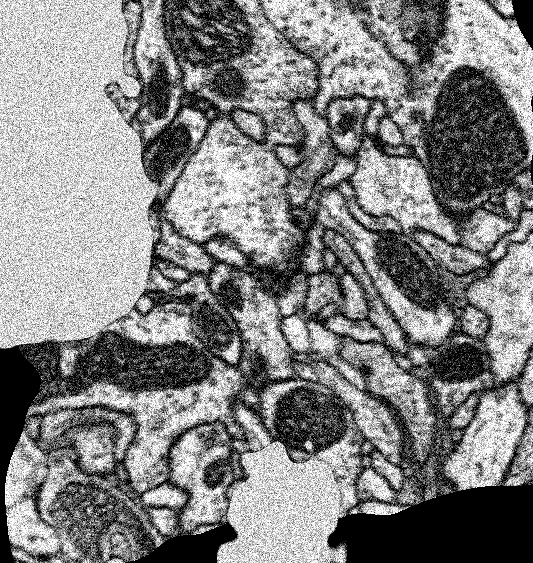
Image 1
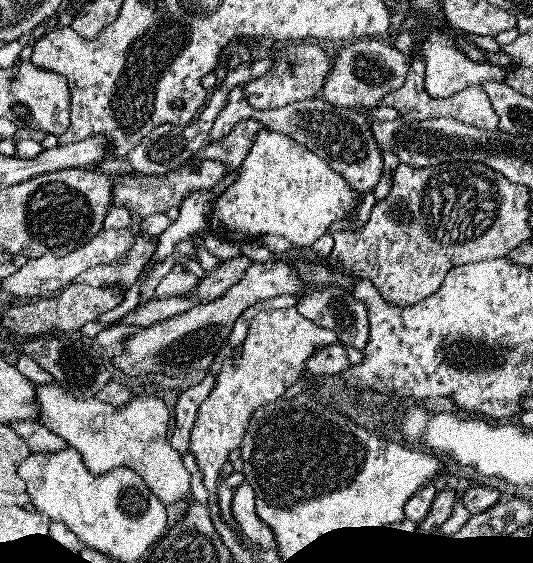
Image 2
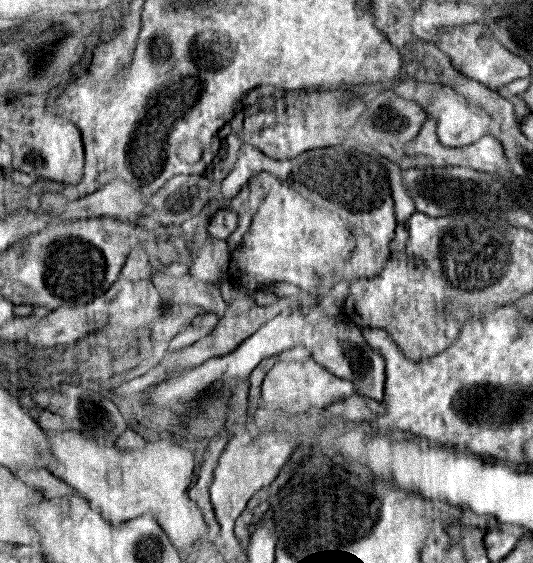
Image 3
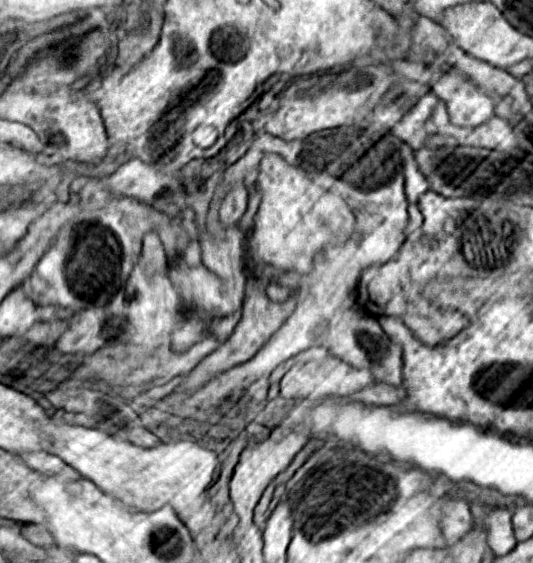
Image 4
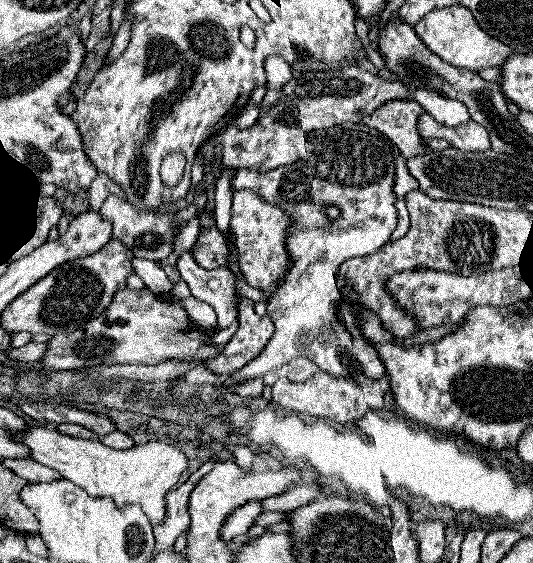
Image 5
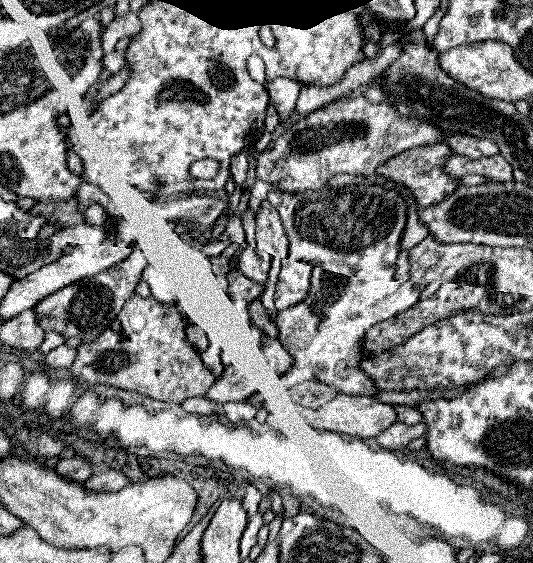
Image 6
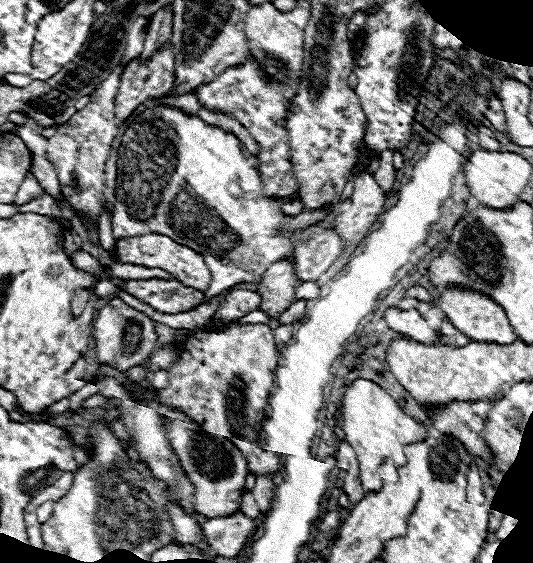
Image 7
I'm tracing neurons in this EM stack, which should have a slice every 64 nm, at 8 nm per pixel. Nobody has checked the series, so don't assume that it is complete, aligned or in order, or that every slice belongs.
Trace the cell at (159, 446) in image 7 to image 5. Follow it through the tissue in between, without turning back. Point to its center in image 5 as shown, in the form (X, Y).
(84, 236)

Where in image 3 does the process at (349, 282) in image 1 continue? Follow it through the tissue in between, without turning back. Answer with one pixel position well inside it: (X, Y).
(189, 337)

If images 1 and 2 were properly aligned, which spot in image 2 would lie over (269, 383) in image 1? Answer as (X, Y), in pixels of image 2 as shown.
(102, 188)

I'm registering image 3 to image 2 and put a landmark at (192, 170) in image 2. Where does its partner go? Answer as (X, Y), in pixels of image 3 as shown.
(207, 220)

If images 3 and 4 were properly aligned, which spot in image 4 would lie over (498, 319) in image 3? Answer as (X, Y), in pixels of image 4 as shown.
(516, 298)

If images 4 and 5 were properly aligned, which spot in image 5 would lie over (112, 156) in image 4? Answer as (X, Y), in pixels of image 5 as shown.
(95, 190)

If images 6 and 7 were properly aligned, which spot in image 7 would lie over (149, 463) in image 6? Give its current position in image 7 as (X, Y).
(329, 411)

